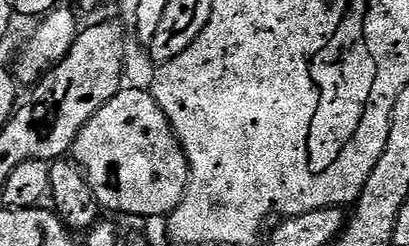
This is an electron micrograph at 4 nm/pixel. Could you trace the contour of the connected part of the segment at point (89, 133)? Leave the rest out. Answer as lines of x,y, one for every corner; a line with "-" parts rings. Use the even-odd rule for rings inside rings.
125,86
120,89
118,94
114,94
114,98
110,98
110,102
106,102
106,106
102,106
102,110
98,110
98,114
94,114
94,118
90,118
90,122
86,122
86,126
82,126
76,143
72,145
70,156
71,159
75,160
76,163
80,165
85,178
88,180
90,190
94,190
94,198
100,203
100,207
105,213
125,212
128,216
161,216
161,218
164,218
180,205
185,192
188,191
190,169
188,167
188,159
184,153
184,148
178,142
178,138
174,134
174,130
170,126
166,114
162,114
162,106
158,106
158,102
152,96
151,91
145,89
143,92
140,88

